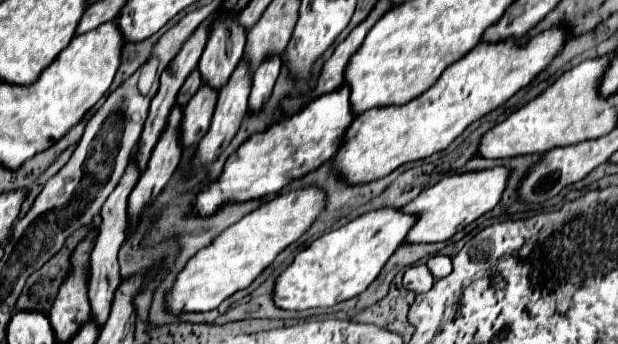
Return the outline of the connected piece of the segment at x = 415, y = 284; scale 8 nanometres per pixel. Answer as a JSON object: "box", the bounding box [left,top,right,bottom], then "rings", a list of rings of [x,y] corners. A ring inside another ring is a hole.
{"box":[404,264,434,294],"rings":[[[414,264],[404,272],[404,286],[408,290],[414,290],[416,294],[428,292],[434,284],[434,276],[426,268],[426,264]]]}

